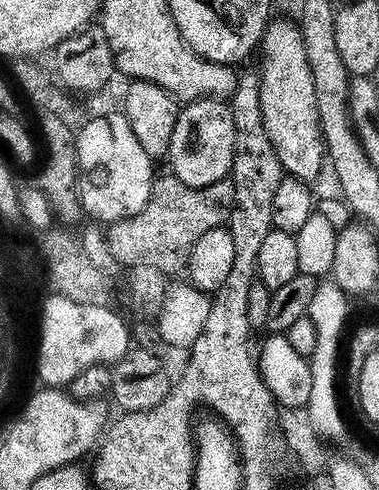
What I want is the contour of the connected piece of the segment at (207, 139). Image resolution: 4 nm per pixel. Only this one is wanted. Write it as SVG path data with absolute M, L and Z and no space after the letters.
M221 97L186 102L177 112L175 133L171 133L171 149L167 156L168 170L183 185L202 187L230 178L235 157L235 121L228 102Z

